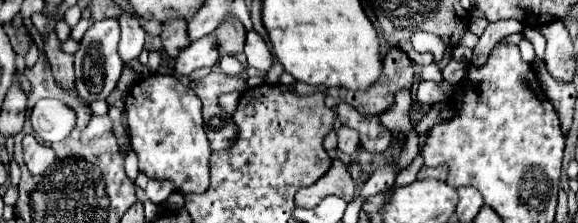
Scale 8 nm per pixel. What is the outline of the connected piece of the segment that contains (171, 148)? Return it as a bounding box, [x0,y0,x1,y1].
[125,74,211,194]

